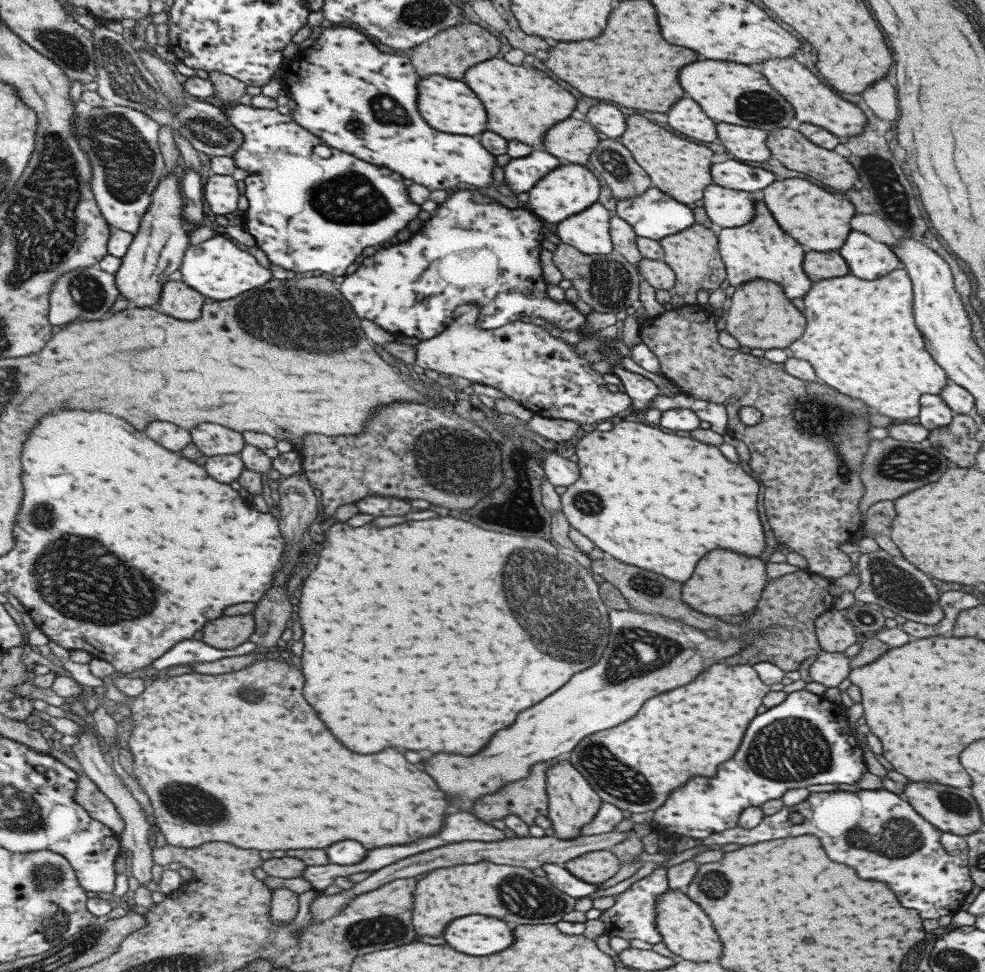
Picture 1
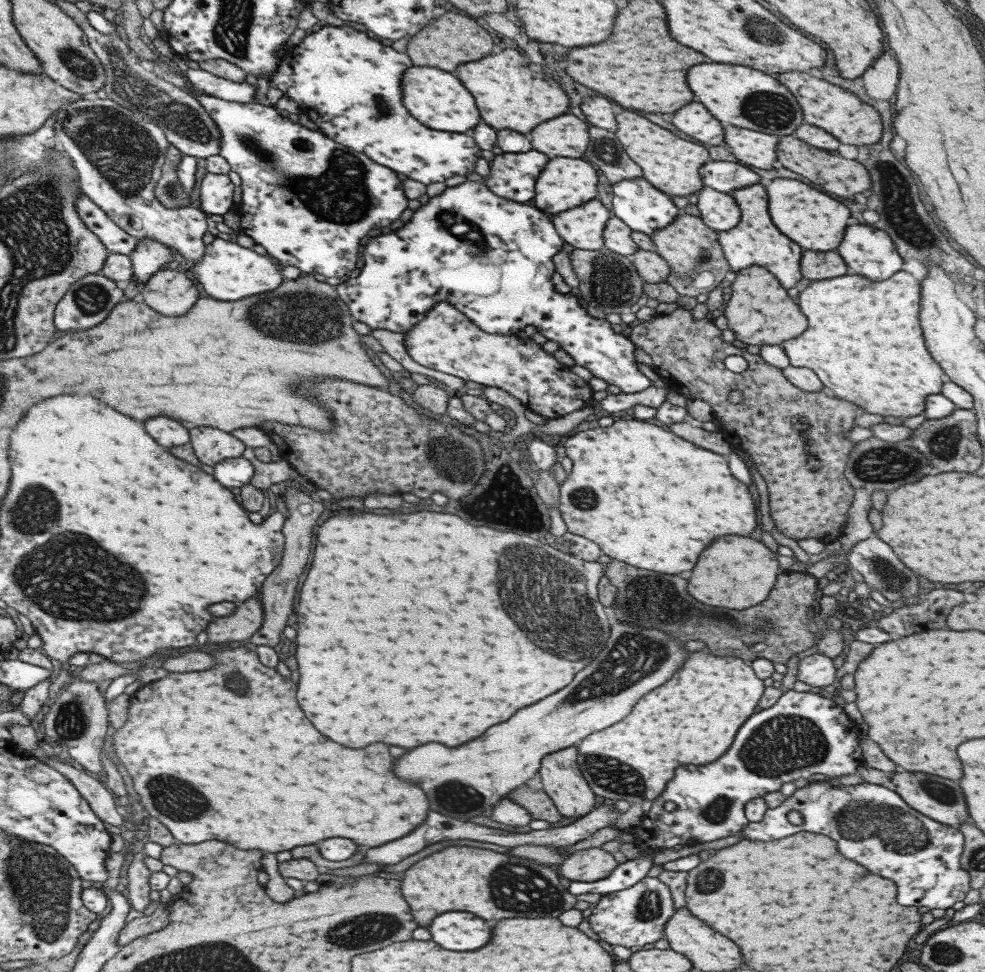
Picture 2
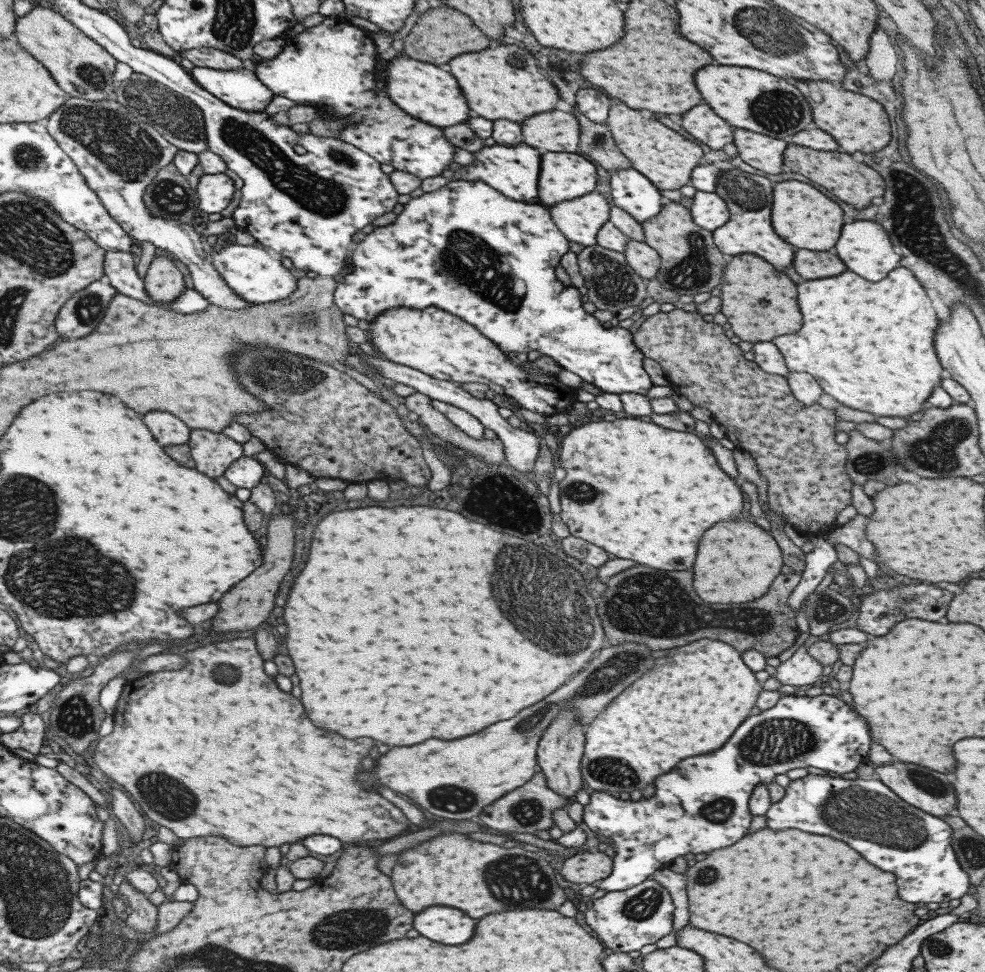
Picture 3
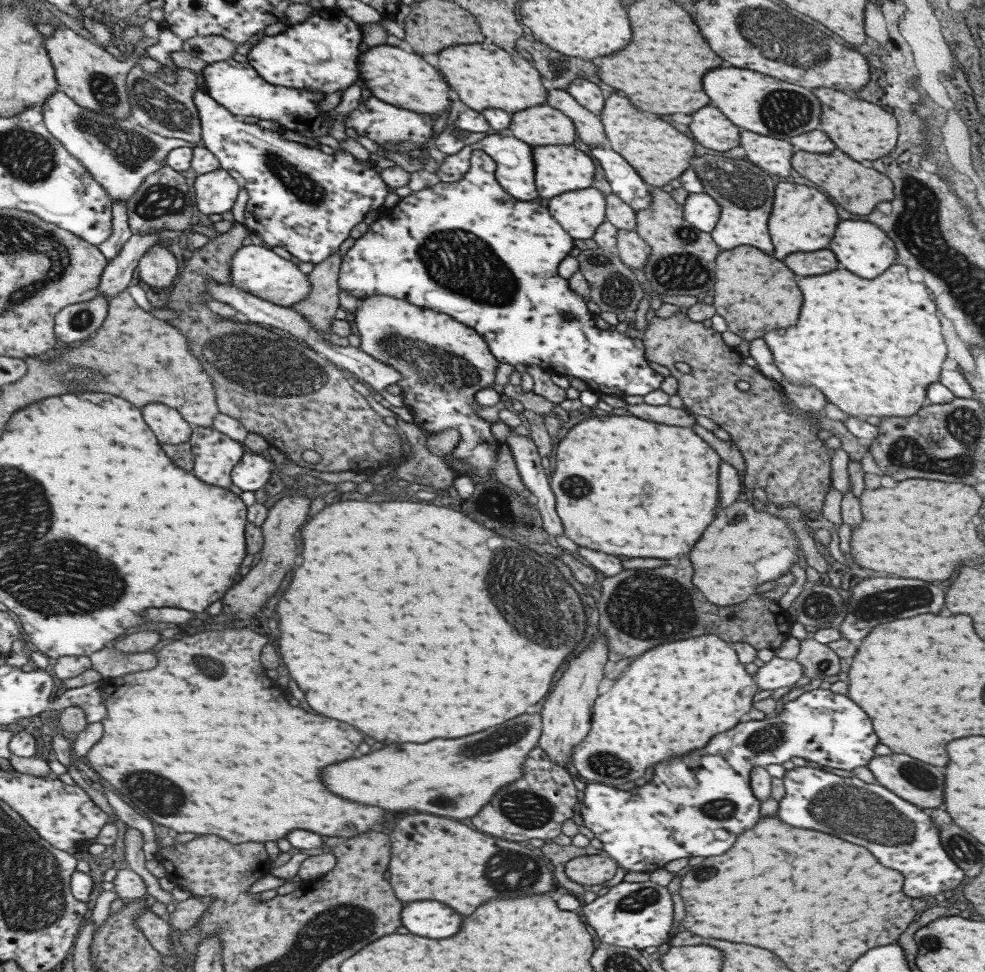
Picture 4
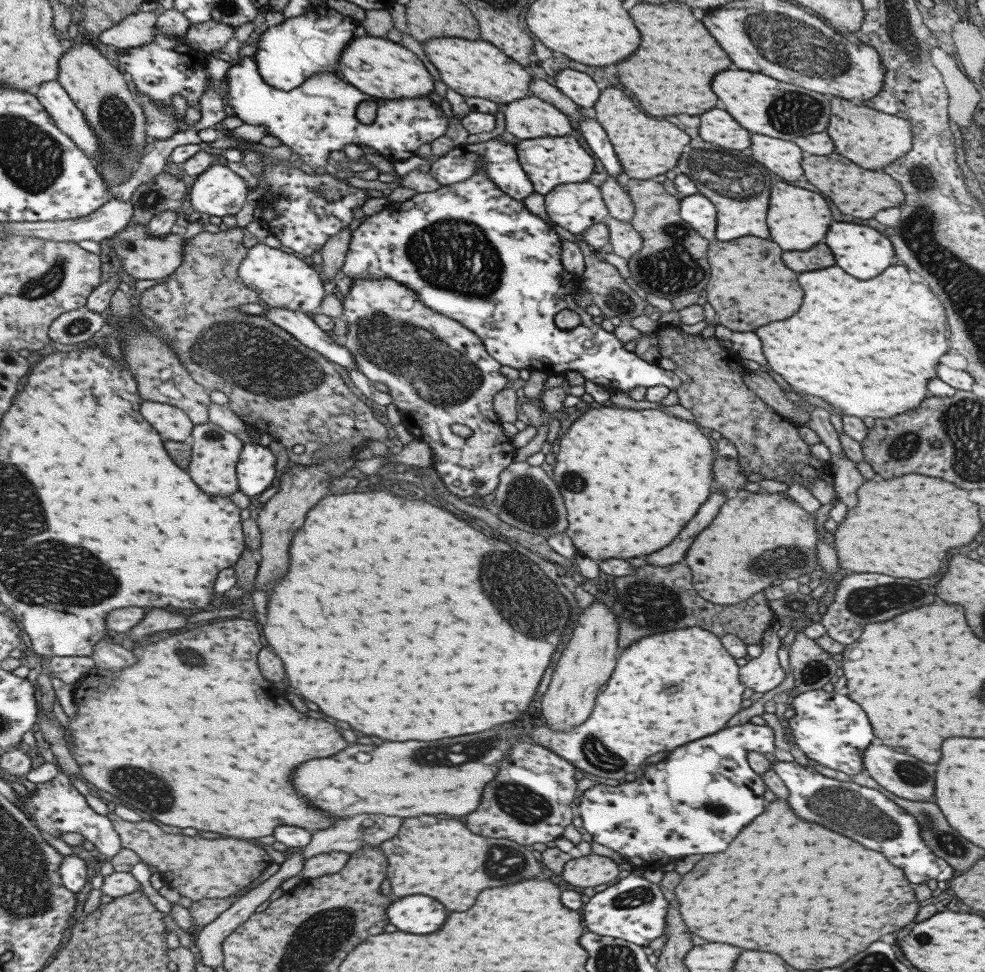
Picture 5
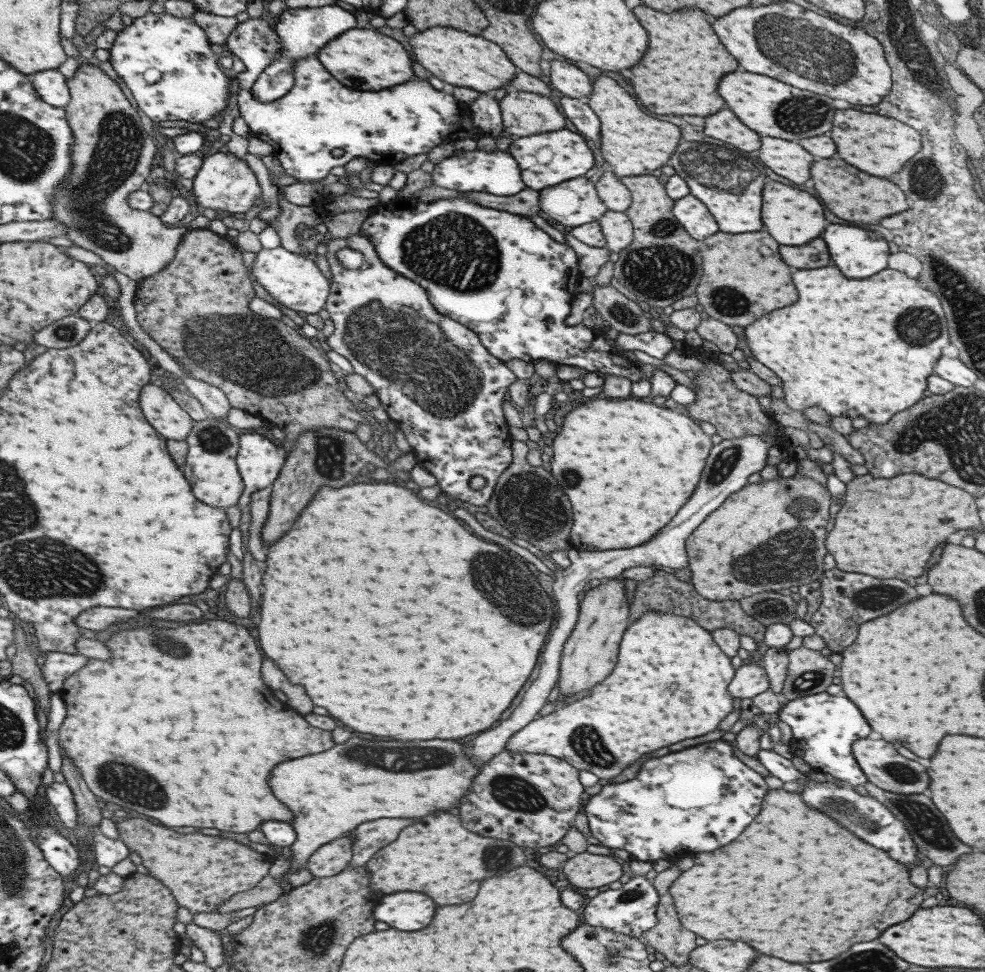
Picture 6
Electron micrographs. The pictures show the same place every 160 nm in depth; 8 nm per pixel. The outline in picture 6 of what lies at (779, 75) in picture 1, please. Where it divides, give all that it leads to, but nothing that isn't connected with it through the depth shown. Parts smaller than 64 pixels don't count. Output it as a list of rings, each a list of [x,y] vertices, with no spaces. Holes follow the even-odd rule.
[[[844,109],[835,111],[829,138],[835,142],[837,156],[857,170],[871,176],[888,178],[896,174],[905,162],[920,149],[920,136],[917,131],[899,120],[887,116],[867,113],[865,110]]]

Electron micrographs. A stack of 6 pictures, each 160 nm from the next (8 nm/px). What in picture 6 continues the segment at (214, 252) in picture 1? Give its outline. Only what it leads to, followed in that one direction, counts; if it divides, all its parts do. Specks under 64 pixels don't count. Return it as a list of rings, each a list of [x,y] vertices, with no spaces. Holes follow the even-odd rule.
[[[281,246],[269,250],[262,248],[256,252],[251,275],[279,304],[301,315],[317,314],[324,308],[329,294],[329,281],[315,263],[299,253],[288,252]]]

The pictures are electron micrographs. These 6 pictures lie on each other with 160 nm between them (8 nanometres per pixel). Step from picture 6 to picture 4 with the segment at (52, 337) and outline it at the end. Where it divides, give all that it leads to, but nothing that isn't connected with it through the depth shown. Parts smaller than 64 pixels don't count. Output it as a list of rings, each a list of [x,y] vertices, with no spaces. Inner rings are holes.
[[[102,294],[69,304],[54,317],[53,333],[57,342],[77,344],[89,338],[101,327],[108,309],[108,299]]]

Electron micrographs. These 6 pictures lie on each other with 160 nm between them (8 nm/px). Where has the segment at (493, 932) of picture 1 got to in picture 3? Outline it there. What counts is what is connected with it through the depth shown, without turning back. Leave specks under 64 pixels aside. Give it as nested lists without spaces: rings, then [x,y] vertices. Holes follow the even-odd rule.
[[[429,906],[413,916],[413,928],[439,944],[463,944],[473,936],[475,920],[455,908]]]

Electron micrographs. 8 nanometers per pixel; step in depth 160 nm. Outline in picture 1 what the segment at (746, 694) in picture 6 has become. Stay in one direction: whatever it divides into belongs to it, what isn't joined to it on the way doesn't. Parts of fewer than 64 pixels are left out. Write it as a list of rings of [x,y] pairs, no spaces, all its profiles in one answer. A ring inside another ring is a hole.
[[[819,652],[815,660],[803,668],[804,678],[826,688],[837,687],[851,670],[849,661],[842,652]]]

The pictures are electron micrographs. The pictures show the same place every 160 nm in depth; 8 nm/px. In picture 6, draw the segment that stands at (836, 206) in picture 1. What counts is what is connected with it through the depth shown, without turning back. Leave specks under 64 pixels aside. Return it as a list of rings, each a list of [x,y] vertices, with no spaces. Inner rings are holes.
[[[767,180],[761,191],[761,222],[775,242],[783,246],[801,246],[817,238],[827,226],[821,204],[807,192],[779,184],[781,181]]]

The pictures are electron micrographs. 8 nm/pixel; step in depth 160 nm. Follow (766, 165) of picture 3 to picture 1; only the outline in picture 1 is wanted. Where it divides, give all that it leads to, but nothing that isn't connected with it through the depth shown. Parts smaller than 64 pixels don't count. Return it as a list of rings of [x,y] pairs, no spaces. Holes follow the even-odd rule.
[[[715,124],[715,128],[719,143],[737,161],[765,162],[770,157],[770,150],[765,146],[766,132],[757,128],[739,128],[733,124]]]

